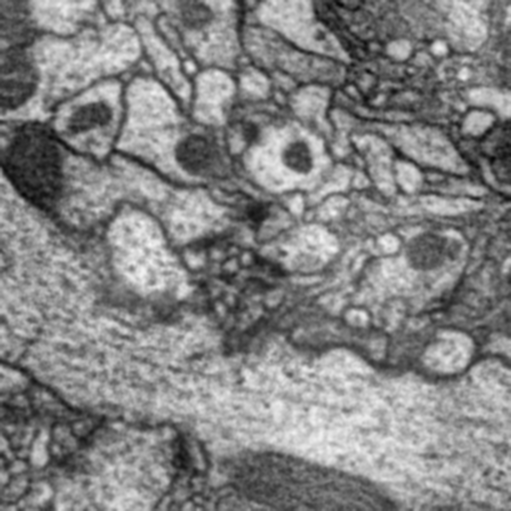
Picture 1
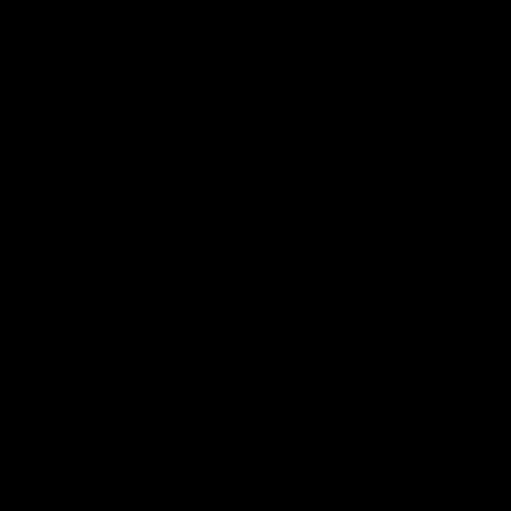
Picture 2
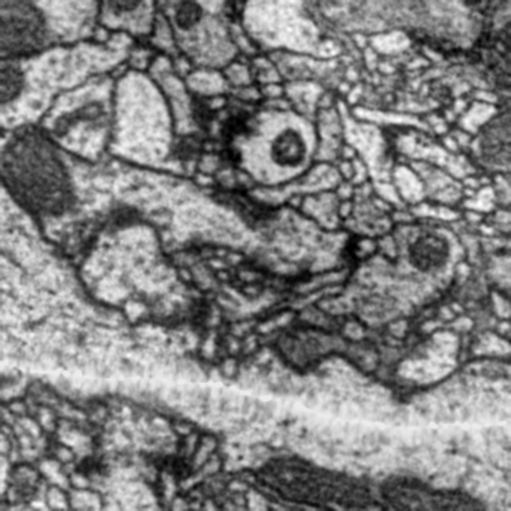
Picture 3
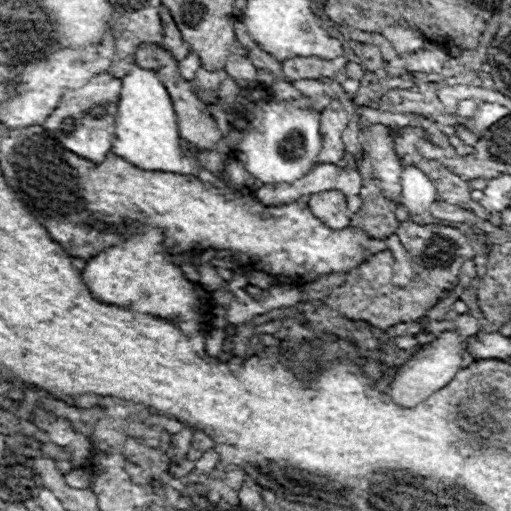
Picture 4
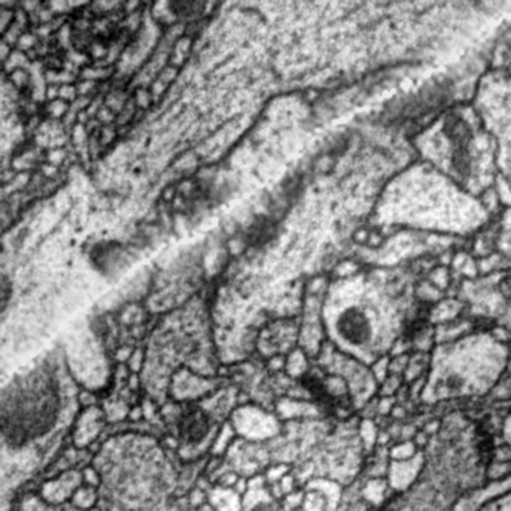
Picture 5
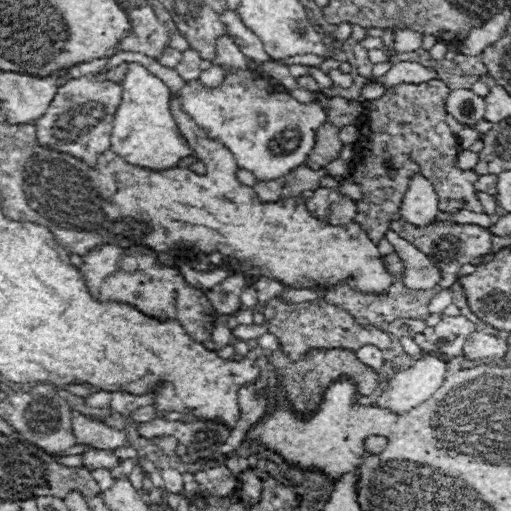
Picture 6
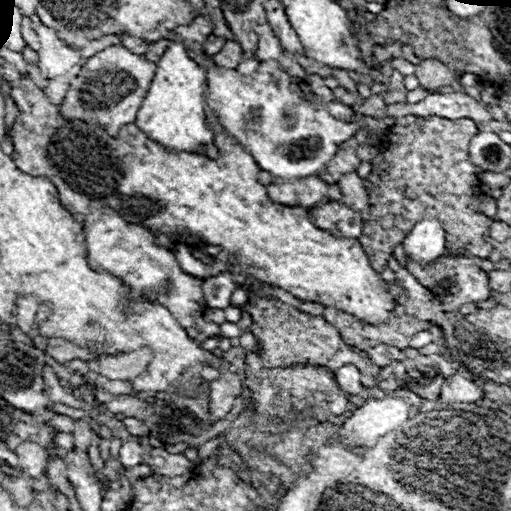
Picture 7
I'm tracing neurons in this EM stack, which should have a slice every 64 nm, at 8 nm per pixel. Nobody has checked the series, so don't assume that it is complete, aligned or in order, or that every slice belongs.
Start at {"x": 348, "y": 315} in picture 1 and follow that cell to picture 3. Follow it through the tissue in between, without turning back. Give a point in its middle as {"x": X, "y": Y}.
{"x": 354, "y": 329}

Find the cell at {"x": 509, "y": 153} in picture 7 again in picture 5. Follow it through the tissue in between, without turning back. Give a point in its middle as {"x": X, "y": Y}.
{"x": 313, "y": 503}

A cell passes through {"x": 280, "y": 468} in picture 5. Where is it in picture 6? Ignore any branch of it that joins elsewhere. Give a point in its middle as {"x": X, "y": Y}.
{"x": 468, "y": 160}

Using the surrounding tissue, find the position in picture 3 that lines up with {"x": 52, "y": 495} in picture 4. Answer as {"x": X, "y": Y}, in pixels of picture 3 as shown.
{"x": 59, "y": 496}

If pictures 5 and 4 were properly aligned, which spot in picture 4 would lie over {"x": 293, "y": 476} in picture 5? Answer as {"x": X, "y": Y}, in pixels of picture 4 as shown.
{"x": 451, "y": 138}

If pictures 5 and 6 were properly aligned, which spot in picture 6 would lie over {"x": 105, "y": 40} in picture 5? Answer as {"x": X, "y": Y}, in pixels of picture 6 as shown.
{"x": 110, "y": 474}

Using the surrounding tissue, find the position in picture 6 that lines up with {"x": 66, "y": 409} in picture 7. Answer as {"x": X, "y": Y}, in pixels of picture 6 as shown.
{"x": 100, "y": 443}

